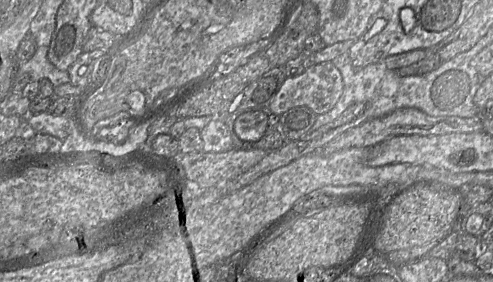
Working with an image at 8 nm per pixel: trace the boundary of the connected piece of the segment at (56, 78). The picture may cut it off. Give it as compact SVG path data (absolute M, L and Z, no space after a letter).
M39 46L32 58L22 62L22 74L30 75L31 81L49 79L56 86L71 83L69 71L60 70L51 62L52 48L53 46Z

